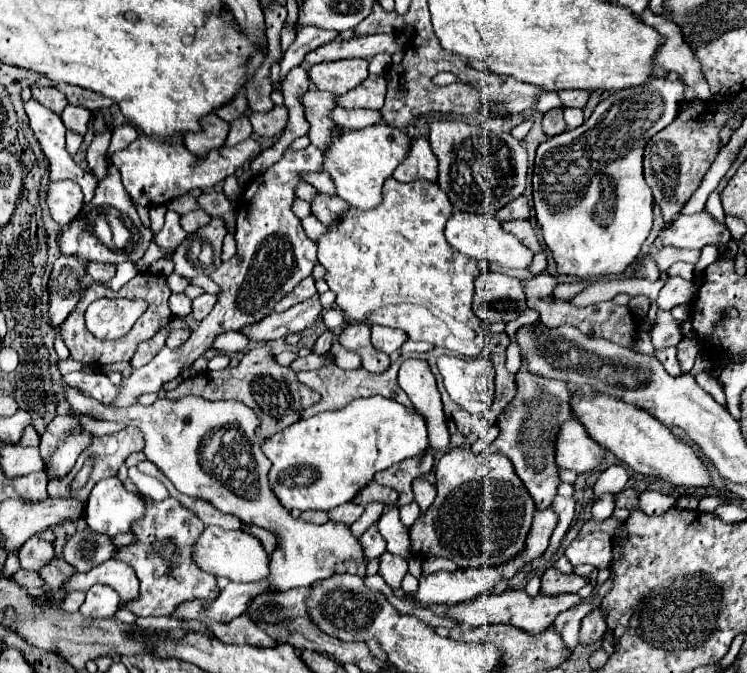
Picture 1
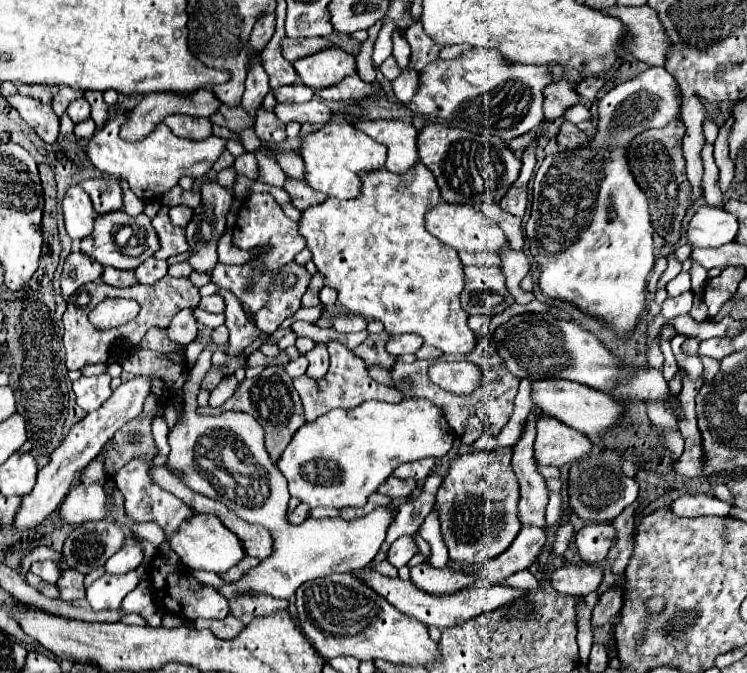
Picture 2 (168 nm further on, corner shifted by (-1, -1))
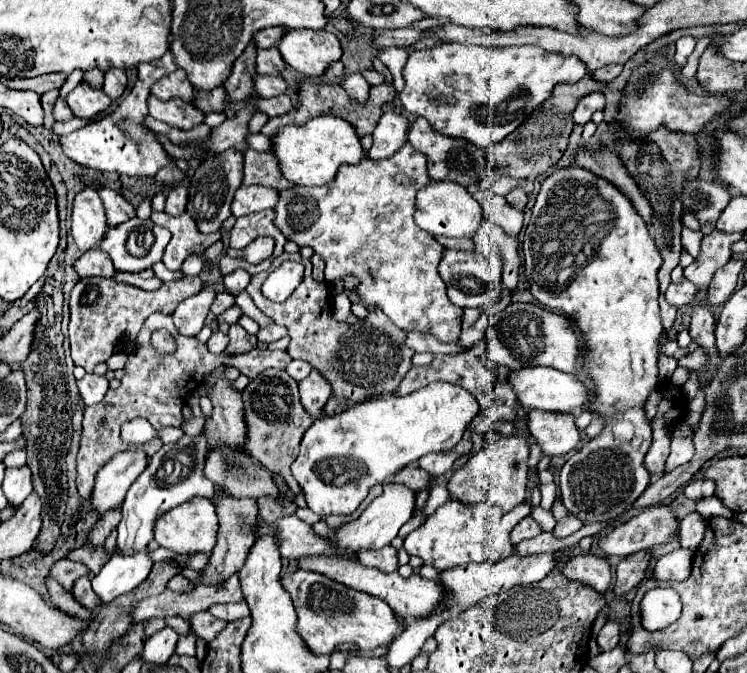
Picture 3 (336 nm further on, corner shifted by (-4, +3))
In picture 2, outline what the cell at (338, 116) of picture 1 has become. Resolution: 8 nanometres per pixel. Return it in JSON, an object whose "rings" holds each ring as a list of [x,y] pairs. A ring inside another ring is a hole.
{"rings":[[[311,99],[309,103],[291,103],[291,105],[283,105],[277,103],[275,107],[275,115],[283,121],[299,121],[299,123],[329,123],[333,117],[333,111],[319,99]]]}

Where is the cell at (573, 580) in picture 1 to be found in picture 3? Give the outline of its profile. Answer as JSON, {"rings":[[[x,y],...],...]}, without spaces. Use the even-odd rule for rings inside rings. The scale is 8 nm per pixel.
{"rings":[[[592,553],[586,555],[574,555],[566,561],[562,567],[562,573],[568,579],[576,579],[582,583],[588,583],[592,589],[606,593],[612,581],[612,571],[610,563],[604,557],[596,557]]]}

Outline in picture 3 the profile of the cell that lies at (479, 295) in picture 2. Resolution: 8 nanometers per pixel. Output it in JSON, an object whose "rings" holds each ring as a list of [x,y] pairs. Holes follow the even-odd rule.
{"rings":[[[444,249],[442,259],[438,263],[438,273],[442,281],[446,283],[448,289],[448,299],[466,309],[466,307],[478,307],[482,309],[484,305],[496,301],[502,291],[502,281],[500,281],[500,259],[494,259],[492,263],[482,257],[476,251],[456,251],[456,249]]]}

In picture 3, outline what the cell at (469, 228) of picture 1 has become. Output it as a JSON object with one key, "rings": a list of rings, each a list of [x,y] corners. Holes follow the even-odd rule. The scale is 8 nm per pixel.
{"rings":[[[434,181],[422,187],[416,193],[416,225],[430,235],[446,235],[446,237],[472,237],[472,231],[482,223],[484,215],[480,215],[480,203],[466,191],[466,187],[454,181]]]}

